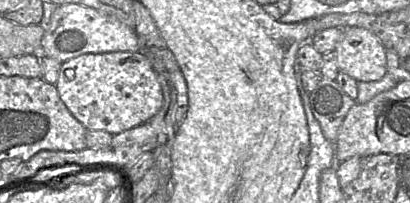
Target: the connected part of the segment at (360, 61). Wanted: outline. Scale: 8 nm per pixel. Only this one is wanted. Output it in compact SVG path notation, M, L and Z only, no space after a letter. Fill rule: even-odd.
M357 26L335 27L335 28L343 28L344 29L344 36L342 37L342 39L340 40L340 42L337 44L337 46L335 48L335 52L337 54L337 65L338 65L339 70L341 72L344 72L347 75L351 76L352 78L354 78L357 81L369 82L369 81L377 81L377 80L382 79L383 76L388 71L388 66L387 66L387 58L386 58L386 48L382 44L381 40L374 33L372 33L371 31L369 31L366 28L361 28L361 27L357 27Z

